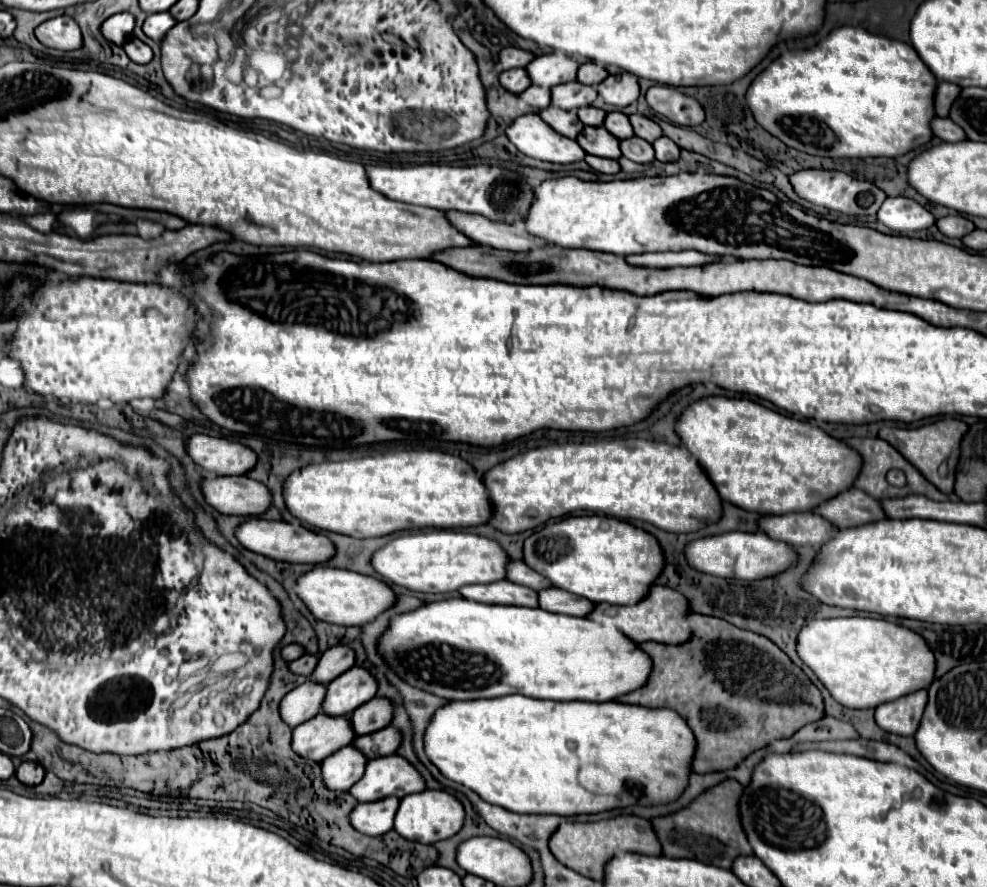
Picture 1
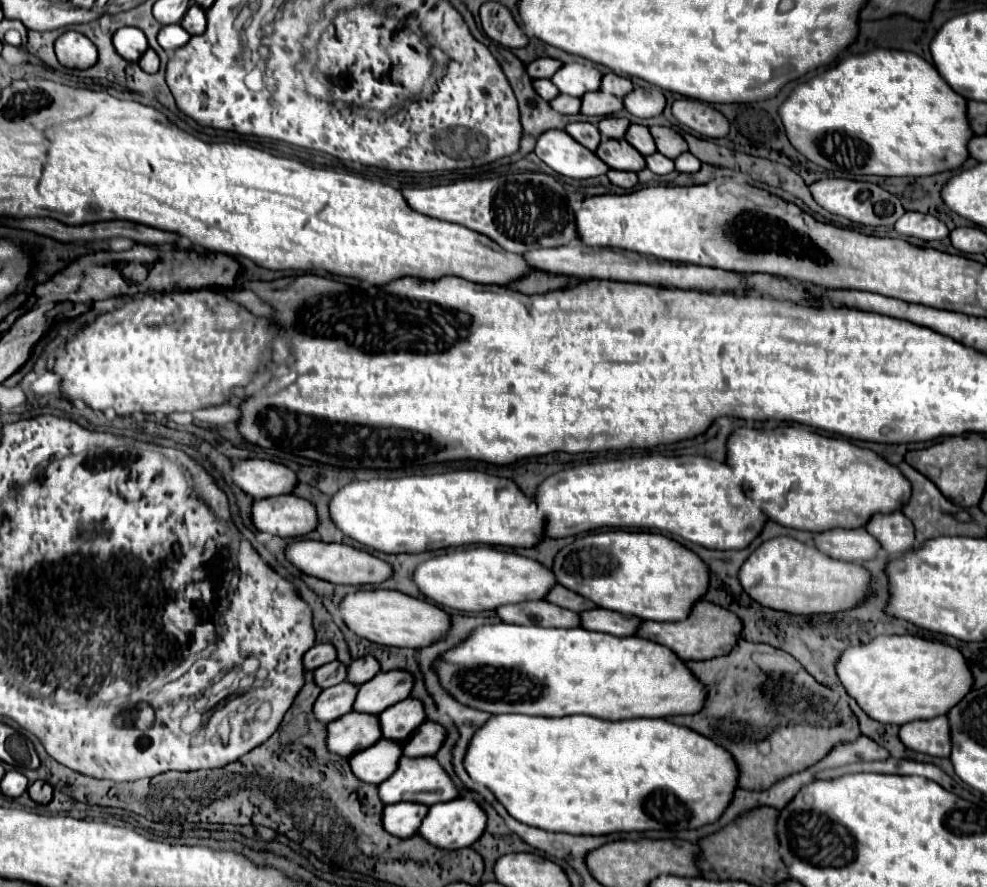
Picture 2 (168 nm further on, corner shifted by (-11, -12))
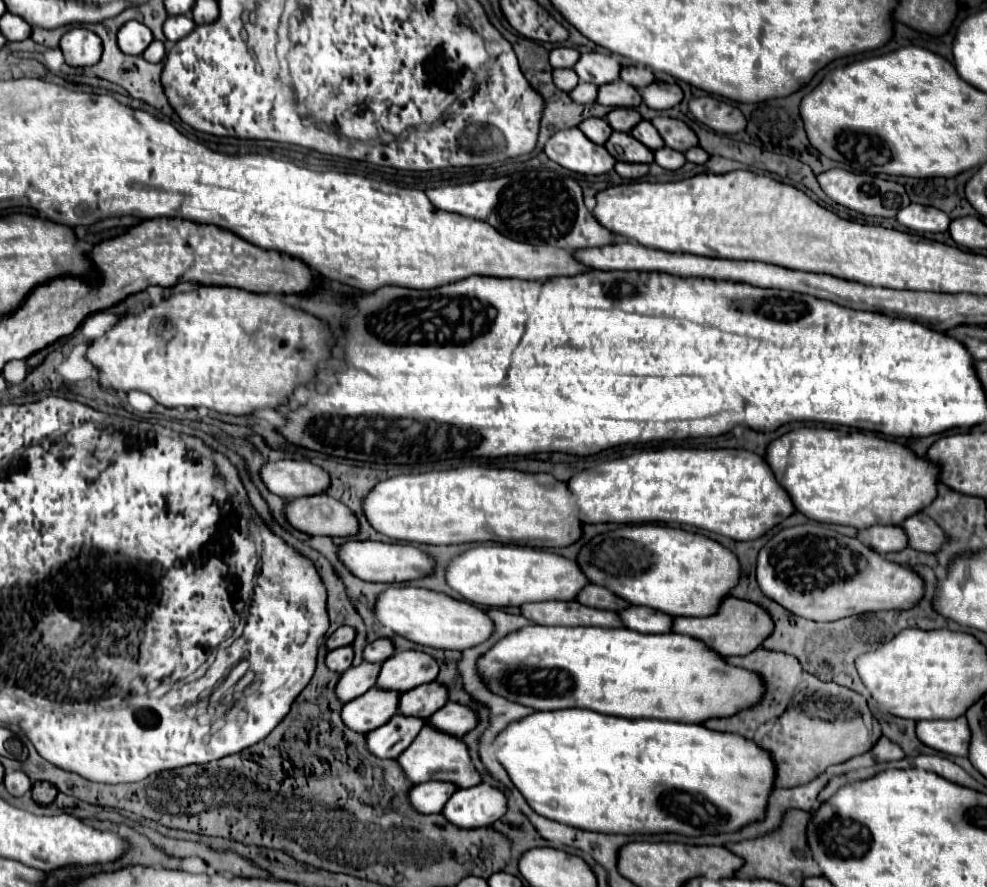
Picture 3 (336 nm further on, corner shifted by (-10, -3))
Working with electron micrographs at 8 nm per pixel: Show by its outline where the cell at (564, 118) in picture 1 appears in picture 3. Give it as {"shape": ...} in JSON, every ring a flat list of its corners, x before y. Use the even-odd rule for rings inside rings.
{"shape":[[588,118,588,120,580,122,580,130,594,144,604,144,608,140,608,136,612,134,612,128,608,126,608,122,604,118]]}

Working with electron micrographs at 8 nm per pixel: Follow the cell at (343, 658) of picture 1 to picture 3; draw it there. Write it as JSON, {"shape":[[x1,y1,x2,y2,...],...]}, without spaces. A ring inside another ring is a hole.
{"shape":[[380,638,374,640,372,644,366,644,364,648,364,662,372,662,372,664,382,664,384,660,388,660,394,652,394,646,390,640]]}

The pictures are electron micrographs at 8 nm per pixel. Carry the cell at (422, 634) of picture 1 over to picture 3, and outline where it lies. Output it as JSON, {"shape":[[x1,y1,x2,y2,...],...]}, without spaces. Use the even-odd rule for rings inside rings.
{"shape":[[524,626,500,638,476,662,476,670,484,686,532,710,558,708,588,708,600,714,622,718,658,718,688,724,700,724,704,718,736,714,740,706,760,698,760,678,746,670,728,666,718,654,712,654,704,642,680,634,642,634,626,628,598,628,598,626]]}

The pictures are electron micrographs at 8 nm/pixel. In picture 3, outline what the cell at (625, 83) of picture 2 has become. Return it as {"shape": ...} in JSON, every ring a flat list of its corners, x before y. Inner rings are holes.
{"shape":[[622,66,620,80,628,82,634,88,640,90,640,88,644,88,644,86,648,86,648,84,654,82,654,74,652,74,652,70,642,68,642,66]]}

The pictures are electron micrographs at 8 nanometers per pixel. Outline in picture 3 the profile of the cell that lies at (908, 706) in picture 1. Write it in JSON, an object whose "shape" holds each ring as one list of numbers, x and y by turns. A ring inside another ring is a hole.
{"shape":[[964,716,956,720,920,720,916,722,916,736,922,744,952,756,968,754,968,726]]}

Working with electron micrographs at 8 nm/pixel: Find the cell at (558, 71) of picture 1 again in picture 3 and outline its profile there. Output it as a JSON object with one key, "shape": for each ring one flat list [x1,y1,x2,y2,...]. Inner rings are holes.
{"shape":[[592,52,592,54,582,54,580,60,572,66,576,70,576,76,582,82,592,82,596,86,608,84,618,80,622,60,618,56,612,56,608,52]]}

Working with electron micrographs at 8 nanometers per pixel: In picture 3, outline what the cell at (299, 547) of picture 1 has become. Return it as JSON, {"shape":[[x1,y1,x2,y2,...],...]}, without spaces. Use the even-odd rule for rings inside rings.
{"shape":[[348,540,340,546,336,546,338,560,360,580,366,582,406,582,414,578,422,578,424,574,432,572,432,558,428,554,420,552,418,548,410,544,384,544,384,542,360,542,360,540]]}

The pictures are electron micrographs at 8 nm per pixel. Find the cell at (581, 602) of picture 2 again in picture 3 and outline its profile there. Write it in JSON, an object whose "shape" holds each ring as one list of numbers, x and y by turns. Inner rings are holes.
{"shape":[[584,586,576,600,584,606,592,606,592,608,600,608,600,610,622,610,628,606,628,602,624,602,622,598,618,598,618,604,616,604,616,596,610,592,610,590,604,590,602,586]]}

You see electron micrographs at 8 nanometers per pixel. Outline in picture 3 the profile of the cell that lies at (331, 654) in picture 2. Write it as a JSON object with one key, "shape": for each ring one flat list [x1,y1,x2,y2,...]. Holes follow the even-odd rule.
{"shape":[[342,626,342,628,338,628,332,636,326,638,324,646,326,646,326,650,336,650,336,648,340,648,340,646,348,646,352,640,354,640,354,628]]}

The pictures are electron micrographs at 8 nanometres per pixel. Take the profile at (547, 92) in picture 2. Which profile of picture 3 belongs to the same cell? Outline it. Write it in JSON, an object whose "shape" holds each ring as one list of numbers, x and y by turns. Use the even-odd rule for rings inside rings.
{"shape":[[552,70,552,80,554,86,564,92,570,92,578,84,578,76,572,70]]}

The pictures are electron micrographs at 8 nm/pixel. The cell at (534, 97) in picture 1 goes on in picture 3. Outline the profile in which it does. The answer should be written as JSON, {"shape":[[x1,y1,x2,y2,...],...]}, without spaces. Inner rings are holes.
{"shape":[[578,82,578,86,568,92,568,96,578,104,592,104,596,100,596,92,598,92,596,86,586,84,586,82]]}

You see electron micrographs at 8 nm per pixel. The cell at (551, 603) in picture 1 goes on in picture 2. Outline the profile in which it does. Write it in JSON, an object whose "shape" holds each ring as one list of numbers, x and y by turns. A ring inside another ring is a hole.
{"shape":[[595,609,595,611,585,611,581,613,581,623,589,631,601,631,601,633,611,633,617,637,629,637,633,631,637,631,637,623,641,619,633,615,621,615,613,613,609,609]]}

